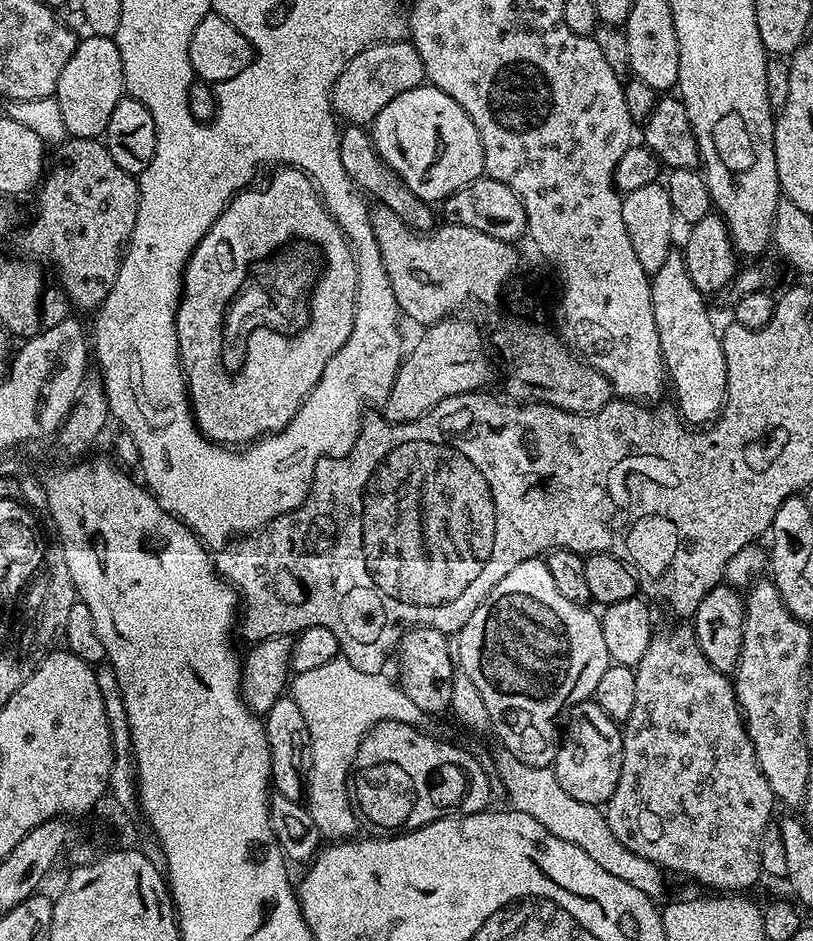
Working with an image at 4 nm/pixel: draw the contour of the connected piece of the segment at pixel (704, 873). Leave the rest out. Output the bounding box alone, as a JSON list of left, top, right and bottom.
[606,628,774,894]

